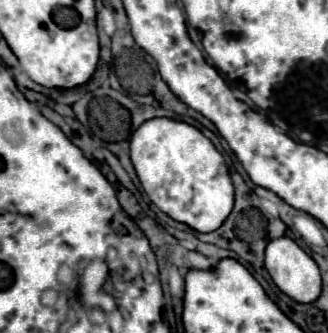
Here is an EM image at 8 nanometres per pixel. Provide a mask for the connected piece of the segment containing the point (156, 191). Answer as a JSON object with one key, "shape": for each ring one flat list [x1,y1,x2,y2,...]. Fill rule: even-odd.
{"shape":[[152,118,144,122,144,126,136,130,136,134,132,134,130,156,144,192,164,214,168,214,176,222,184,222,196,232,214,232,216,228,222,226,222,222,232,212,234,188,232,188,229,168,226,168,226,162,222,154,214,148,214,144,194,126,170,118]]}

